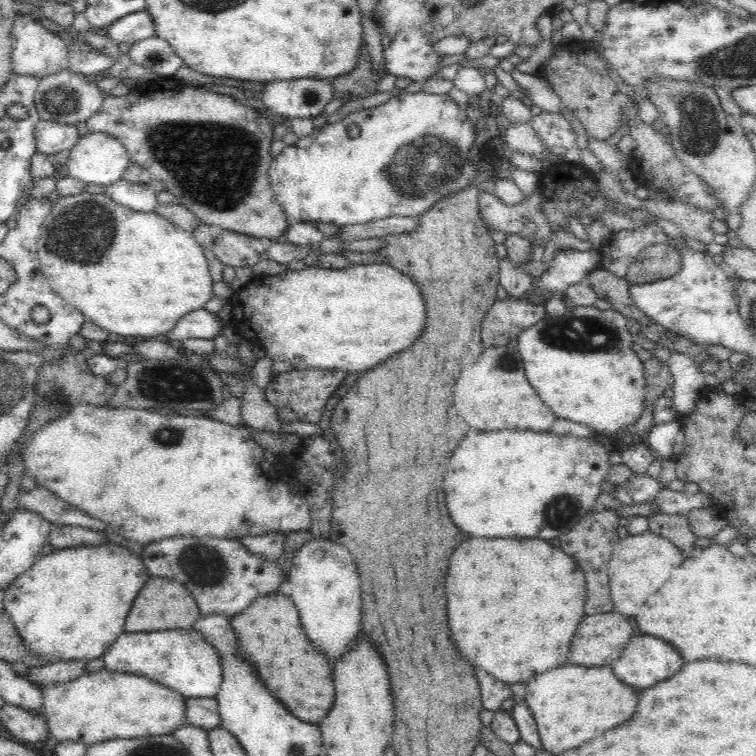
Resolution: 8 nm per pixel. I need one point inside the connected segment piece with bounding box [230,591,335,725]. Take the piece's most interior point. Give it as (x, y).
(270, 637)

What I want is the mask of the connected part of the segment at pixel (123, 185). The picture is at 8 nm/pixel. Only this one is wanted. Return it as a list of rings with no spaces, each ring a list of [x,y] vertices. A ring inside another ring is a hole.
[[[124,180],[112,182],[105,192],[117,204],[137,212],[155,212],[157,193],[147,184],[131,184]]]

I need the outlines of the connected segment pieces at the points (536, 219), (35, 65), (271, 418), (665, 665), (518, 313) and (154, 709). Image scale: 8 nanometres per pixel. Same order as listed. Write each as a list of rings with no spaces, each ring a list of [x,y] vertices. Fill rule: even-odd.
[[[538,188],[528,200],[507,206],[498,197],[482,191],[478,196],[480,217],[490,230],[508,235],[519,234],[544,250],[551,234],[549,223],[540,211],[540,192]]]
[[[28,14],[18,15],[13,22],[11,73],[38,77],[38,82],[45,76],[56,74],[68,68],[69,40],[62,34],[56,34],[42,27]]]
[[[252,379],[248,380],[241,401],[240,416],[252,430],[261,429],[272,435],[284,436],[277,410],[265,398],[264,390],[258,389]]]
[[[636,636],[631,638],[628,644],[623,648],[623,652],[616,661],[611,662],[612,670],[616,674],[618,680],[622,680],[624,684],[632,686],[632,688],[648,688],[656,682],[662,682],[670,676],[674,676],[682,666],[682,658],[680,654],[674,650],[674,646],[670,646],[668,642],[656,638],[656,636]]]
[[[508,297],[500,301],[497,299],[494,304],[488,309],[486,316],[482,322],[480,332],[480,344],[482,345],[482,351],[484,349],[506,345],[512,339],[516,339],[517,336],[528,326],[536,324],[538,320],[546,317],[546,309],[542,304],[533,304],[528,298],[521,297]]]
[[[104,668],[82,673],[64,684],[41,690],[49,733],[59,741],[81,742],[86,746],[117,738],[171,735],[185,724],[186,698],[143,676]]]

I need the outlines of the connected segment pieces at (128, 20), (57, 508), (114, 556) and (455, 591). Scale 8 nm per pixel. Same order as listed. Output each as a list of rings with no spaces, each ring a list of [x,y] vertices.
[[[142,9],[120,17],[104,29],[106,37],[116,45],[122,42],[131,45],[154,36],[154,21],[152,15],[146,9]]]
[[[32,487],[29,491],[19,491],[18,504],[40,515],[42,519],[48,520],[53,526],[78,526],[108,532],[107,525],[102,520],[72,507],[44,487]]]
[[[109,540],[91,547],[54,549],[50,554],[42,555],[24,574],[17,576],[9,587],[3,590],[4,612],[8,613],[12,620],[27,654],[39,658],[45,665],[70,660],[89,662],[103,656],[124,632],[122,624],[126,621],[136,594],[148,578],[150,576],[143,559],[133,556],[130,550]]]
[[[470,538],[450,555],[446,582],[448,626],[460,654],[496,680],[508,685],[525,684],[528,678],[568,664],[569,647],[584,619],[584,571],[572,557],[547,540],[530,538]]]

